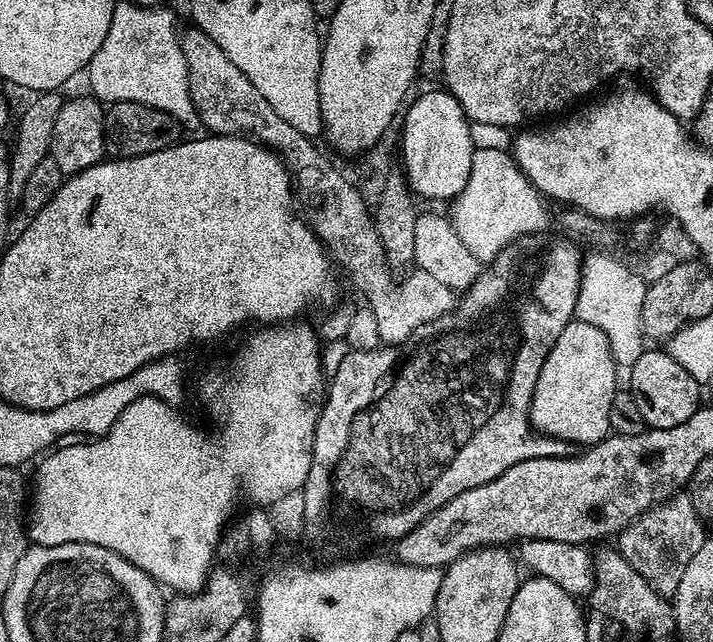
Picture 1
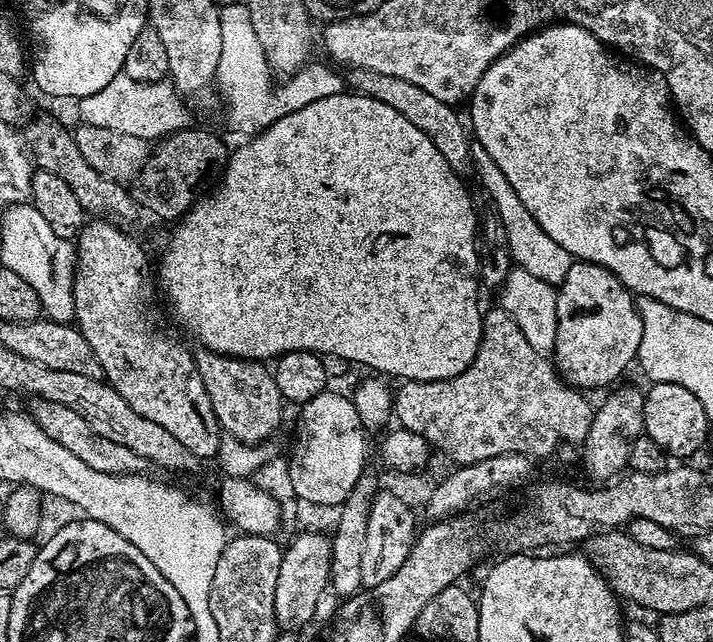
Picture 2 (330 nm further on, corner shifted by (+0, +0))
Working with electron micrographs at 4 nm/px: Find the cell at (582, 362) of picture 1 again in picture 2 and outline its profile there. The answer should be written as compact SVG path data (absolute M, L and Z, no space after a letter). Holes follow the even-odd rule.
M576 260L566 273L566 278L558 286L556 301L558 302L558 334L554 367L560 379L577 390L604 387L607 389L615 385L619 381L616 379L631 364L633 367L634 361L640 355L642 318L636 309L633 293L629 292L627 286L617 276L610 274L610 270L585 260Z

